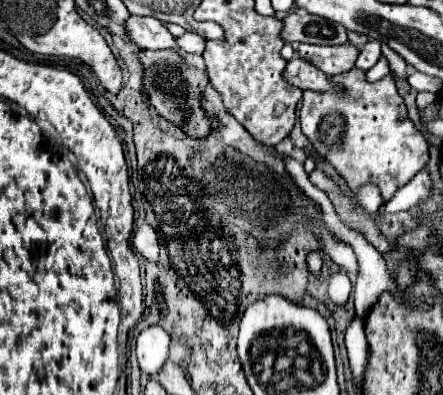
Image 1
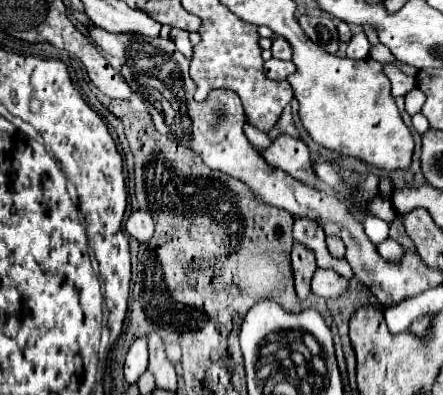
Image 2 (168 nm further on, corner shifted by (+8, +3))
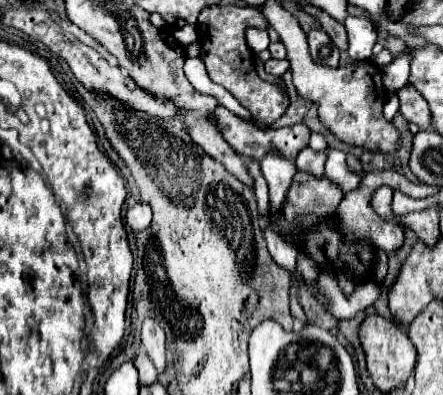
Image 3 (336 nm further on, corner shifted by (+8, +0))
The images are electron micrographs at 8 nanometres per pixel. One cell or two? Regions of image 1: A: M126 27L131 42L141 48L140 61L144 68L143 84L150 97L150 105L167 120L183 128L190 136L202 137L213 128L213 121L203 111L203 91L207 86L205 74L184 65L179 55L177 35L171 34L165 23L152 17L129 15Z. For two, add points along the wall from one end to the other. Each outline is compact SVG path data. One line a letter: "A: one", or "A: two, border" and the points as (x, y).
A: two, border (141, 49), (175, 49), (177, 51)

